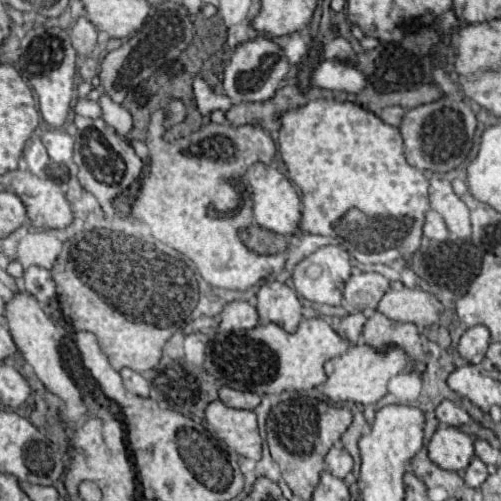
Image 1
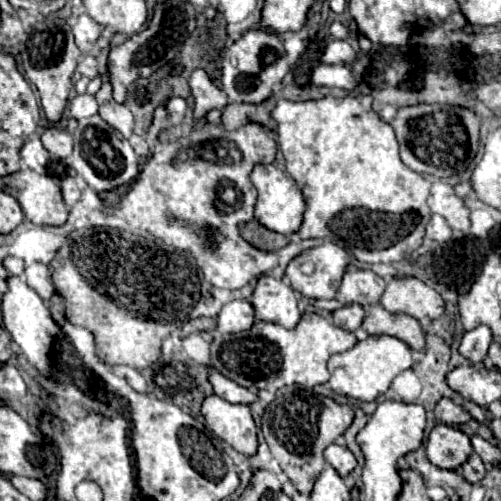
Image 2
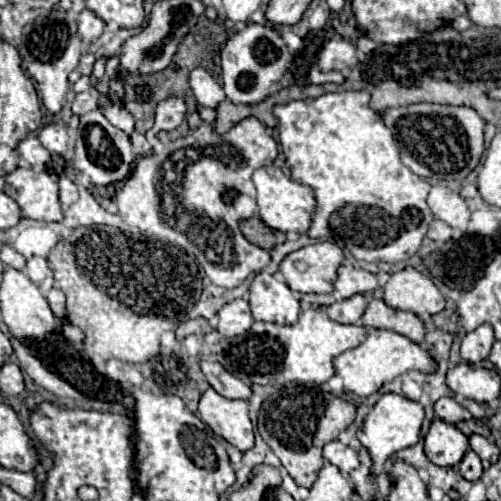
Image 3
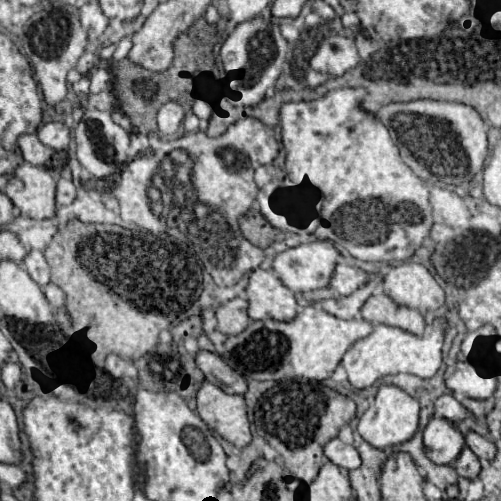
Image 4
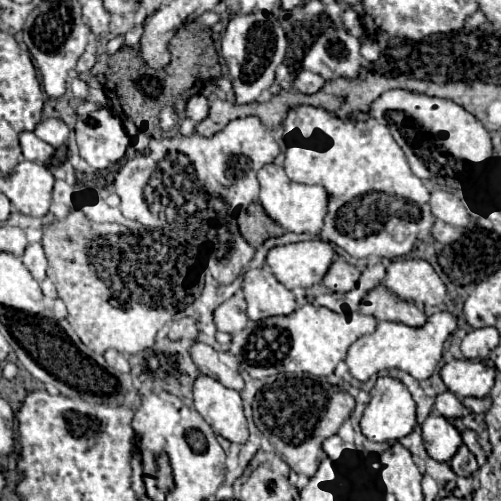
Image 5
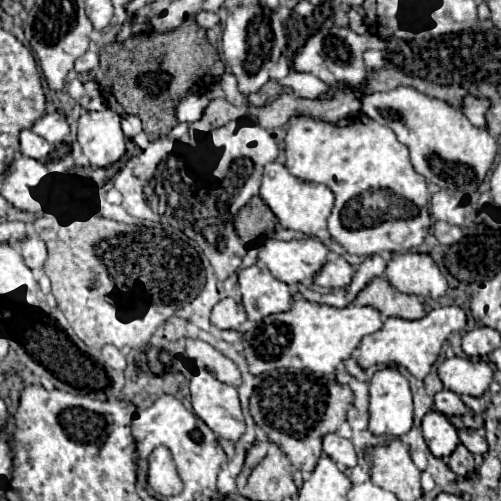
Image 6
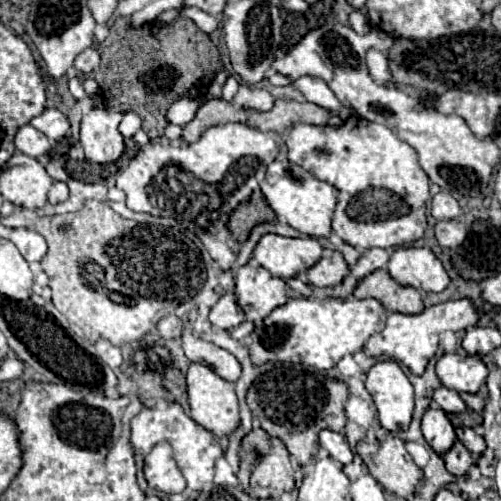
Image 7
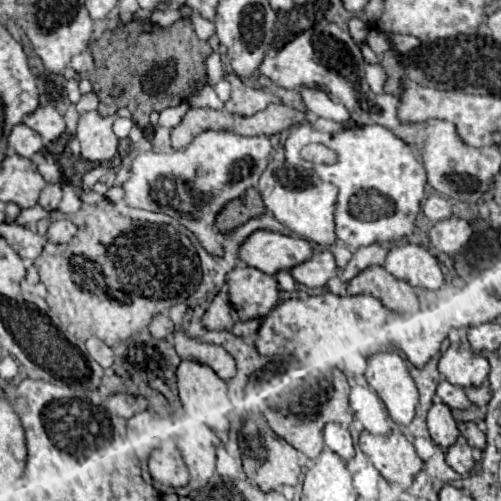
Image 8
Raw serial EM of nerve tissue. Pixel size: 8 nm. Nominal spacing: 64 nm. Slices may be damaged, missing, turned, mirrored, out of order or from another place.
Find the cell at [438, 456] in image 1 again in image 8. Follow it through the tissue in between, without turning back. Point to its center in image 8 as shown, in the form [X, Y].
[444, 431]

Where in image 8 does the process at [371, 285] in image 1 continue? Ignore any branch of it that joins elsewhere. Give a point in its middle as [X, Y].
[322, 266]

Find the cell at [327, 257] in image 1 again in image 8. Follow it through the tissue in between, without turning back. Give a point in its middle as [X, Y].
[271, 252]

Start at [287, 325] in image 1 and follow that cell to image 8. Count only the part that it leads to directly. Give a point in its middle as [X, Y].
[253, 294]

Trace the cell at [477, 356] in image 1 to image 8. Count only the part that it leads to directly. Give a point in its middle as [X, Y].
[488, 337]

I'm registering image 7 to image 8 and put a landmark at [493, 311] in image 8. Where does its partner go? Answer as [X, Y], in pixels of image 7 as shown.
[488, 314]

